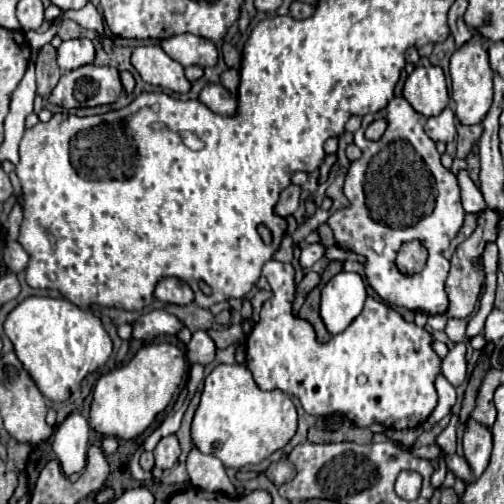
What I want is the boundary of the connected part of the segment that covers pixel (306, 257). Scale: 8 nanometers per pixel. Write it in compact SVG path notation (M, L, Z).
M320 242L304 246L304 248L302 248L302 254L300 254L300 264L302 264L302 268L308 270L314 262L318 262L318 260L324 256L324 252L326 252L326 248L324 248Z

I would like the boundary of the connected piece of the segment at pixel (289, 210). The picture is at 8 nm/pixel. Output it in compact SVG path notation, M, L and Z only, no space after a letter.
M290 184L282 194L280 194L280 200L274 208L274 212L278 216L288 216L288 214L294 214L296 208L298 208L298 202L300 202L300 186L298 184Z

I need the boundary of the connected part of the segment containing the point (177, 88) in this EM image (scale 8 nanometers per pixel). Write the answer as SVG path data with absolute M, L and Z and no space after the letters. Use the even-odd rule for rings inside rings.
M138 46L138 48L134 48L132 66L140 74L140 78L148 84L162 86L162 88L168 88L172 92L188 92L190 90L190 82L184 76L184 68L176 60L172 60L160 46Z

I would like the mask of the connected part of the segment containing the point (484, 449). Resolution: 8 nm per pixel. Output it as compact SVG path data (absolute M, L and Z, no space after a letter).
M480 424L466 428L466 432L464 432L464 458L472 466L472 472L476 478L486 470L486 466L490 462L490 452L492 452L490 430Z

